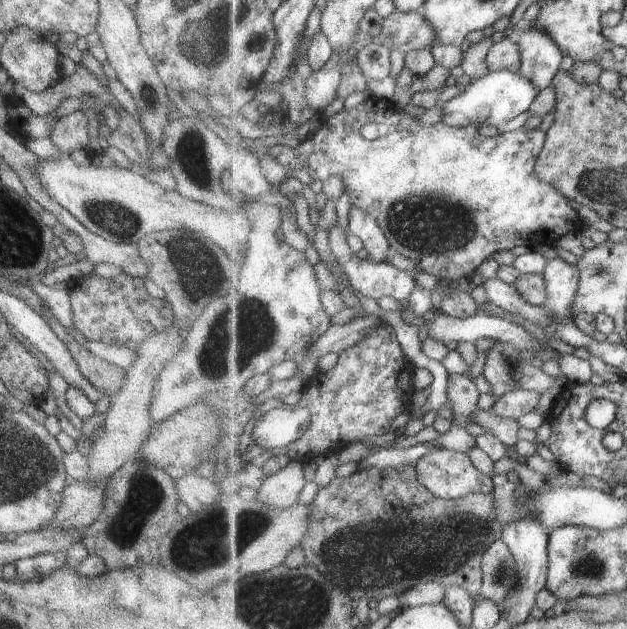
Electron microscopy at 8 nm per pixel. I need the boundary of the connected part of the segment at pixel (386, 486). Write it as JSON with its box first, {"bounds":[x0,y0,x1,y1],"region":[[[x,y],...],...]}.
{"bounds":[300,465,504,601],"region":[[[406,465],[397,468],[377,469],[375,467],[366,468],[364,470],[357,469],[346,478],[335,477],[328,486],[319,489],[315,495],[315,499],[310,504],[310,516],[308,517],[308,528],[306,536],[300,543],[300,547],[304,551],[304,565],[317,568],[321,573],[324,573],[329,581],[332,581],[340,590],[343,590],[349,597],[353,599],[383,599],[383,597],[395,595],[402,596],[407,593],[407,590],[416,588],[427,582],[435,582],[436,584],[444,585],[447,589],[449,586],[464,587],[475,601],[475,597],[481,596],[481,586],[484,583],[484,569],[482,565],[485,551],[504,531],[504,525],[498,518],[496,512],[496,498],[493,495],[485,494],[469,494],[460,498],[451,498],[446,500],[438,498],[431,490],[428,490],[425,485],[420,482],[416,466]]]}

